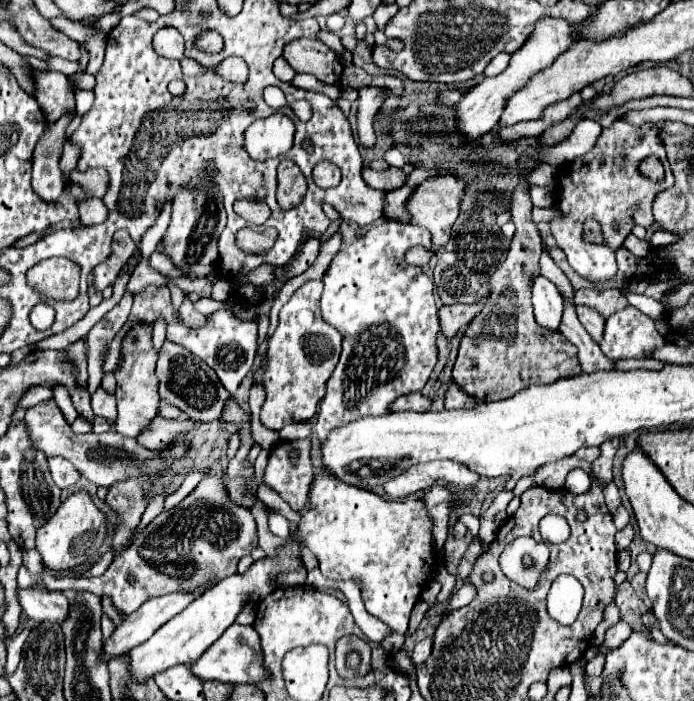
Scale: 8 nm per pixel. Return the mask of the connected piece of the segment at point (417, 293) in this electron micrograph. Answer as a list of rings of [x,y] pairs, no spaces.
[[[386,220],[372,226],[362,236],[358,236],[350,224],[342,224],[340,232],[342,246],[322,278],[324,292],[320,308],[324,320],[342,334],[342,354],[332,378],[328,380],[326,396],[320,402],[318,418],[312,428],[320,440],[324,440],[332,428],[352,420],[364,418],[368,414],[386,414],[388,404],[398,396],[422,390],[436,364],[436,336],[440,332],[438,308],[432,296],[432,280],[422,272],[422,268],[410,266],[404,260],[404,254],[412,246],[430,248],[428,230],[418,228],[416,224]]]

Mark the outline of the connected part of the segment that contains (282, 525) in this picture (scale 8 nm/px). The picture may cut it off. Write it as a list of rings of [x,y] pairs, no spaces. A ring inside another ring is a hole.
[[[270,512],[268,514],[268,526],[270,526],[270,530],[276,534],[276,536],[280,536],[280,538],[288,538],[288,520],[282,516],[282,514],[278,514],[278,512]]]

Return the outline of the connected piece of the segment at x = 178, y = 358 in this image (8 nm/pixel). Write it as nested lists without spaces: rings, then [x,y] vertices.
[[[164,342],[160,354],[158,354],[158,366],[156,376],[160,378],[160,396],[164,402],[170,402],[178,406],[186,416],[198,420],[198,422],[212,422],[218,420],[224,408],[224,402],[228,400],[230,392],[220,384],[216,372],[204,364],[204,360],[196,360],[192,352],[188,352],[182,346]]]

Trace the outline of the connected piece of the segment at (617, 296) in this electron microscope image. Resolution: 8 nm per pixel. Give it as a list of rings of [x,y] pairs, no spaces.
[[[608,288],[608,290],[578,290],[576,292],[576,304],[584,304],[590,306],[594,310],[598,310],[602,316],[612,316],[618,308],[626,308],[628,300],[626,296],[616,290],[616,288]]]

